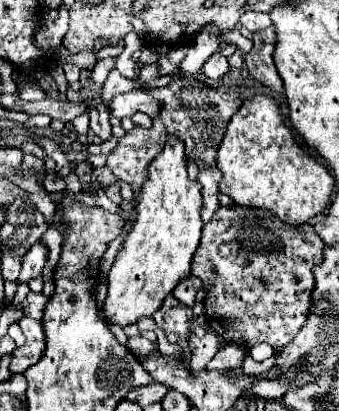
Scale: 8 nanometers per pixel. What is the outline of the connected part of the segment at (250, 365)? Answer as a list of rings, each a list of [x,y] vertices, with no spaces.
[[[247,353],[242,366],[243,373],[250,376],[256,376],[268,371],[274,366],[276,355],[277,354],[274,354],[272,357],[264,360],[263,362],[257,362],[252,359],[250,353]]]

